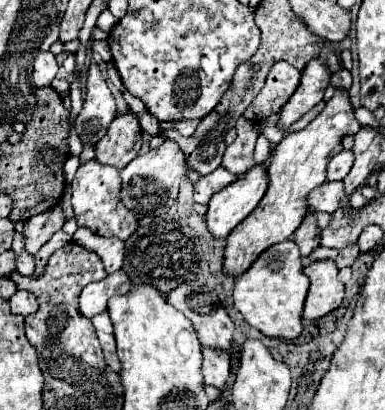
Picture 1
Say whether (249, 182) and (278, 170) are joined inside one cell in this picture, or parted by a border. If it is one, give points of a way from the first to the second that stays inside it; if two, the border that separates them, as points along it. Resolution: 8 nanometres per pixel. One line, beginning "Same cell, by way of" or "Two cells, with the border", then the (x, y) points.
Two cells, with the border (225, 239), (229, 237), (229, 234), (248, 215), (253, 214), (254, 209), (261, 203), (262, 197), (266, 194), (269, 185), (267, 163)

